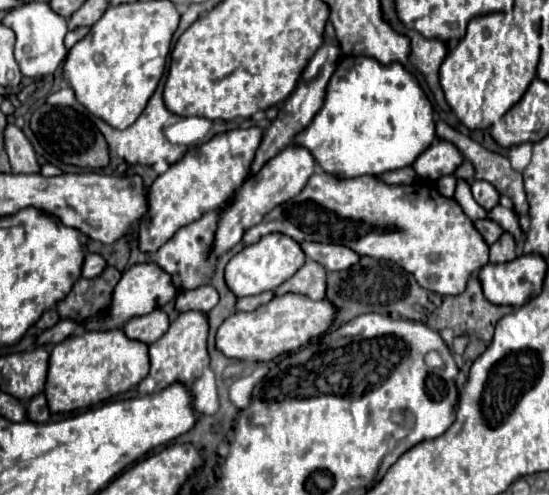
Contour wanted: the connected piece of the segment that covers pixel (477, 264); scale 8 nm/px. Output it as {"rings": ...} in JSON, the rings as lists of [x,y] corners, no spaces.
{"rings":[[[314,172],[306,184],[306,188],[288,200],[286,204],[276,206],[258,226],[252,226],[242,242],[256,244],[266,234],[286,234],[296,242],[314,240],[326,244],[342,244],[354,250],[360,256],[372,256],[396,262],[406,272],[410,272],[416,282],[438,294],[462,294],[466,290],[466,282],[474,270],[480,270],[488,264],[488,244],[472,226],[472,220],[462,212],[454,198],[444,198],[432,184],[406,184],[406,186],[388,186],[380,182],[376,176],[358,176],[348,180],[338,180],[328,176],[326,172]]]}

